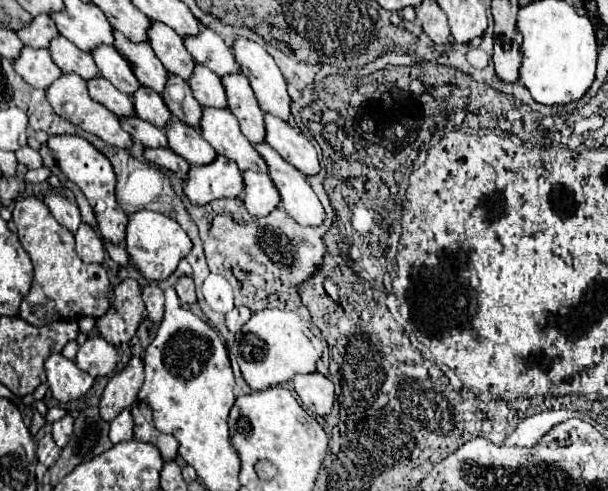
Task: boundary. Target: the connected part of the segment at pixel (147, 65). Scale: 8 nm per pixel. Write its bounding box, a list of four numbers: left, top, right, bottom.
[114,31,168,93]

